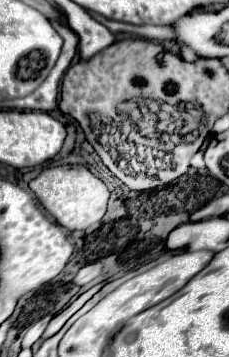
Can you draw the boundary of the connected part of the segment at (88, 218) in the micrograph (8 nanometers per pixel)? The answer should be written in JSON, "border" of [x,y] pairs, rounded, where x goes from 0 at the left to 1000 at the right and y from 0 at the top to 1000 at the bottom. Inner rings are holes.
{"border":[[[362,462],[205,468],[127,513],[127,529],[153,541],[188,585],[231,602],[240,619],[293,647],[345,647],[397,636],[406,625],[432,625],[459,602],[476,557],[476,529],[459,524],[459,513]]]}

